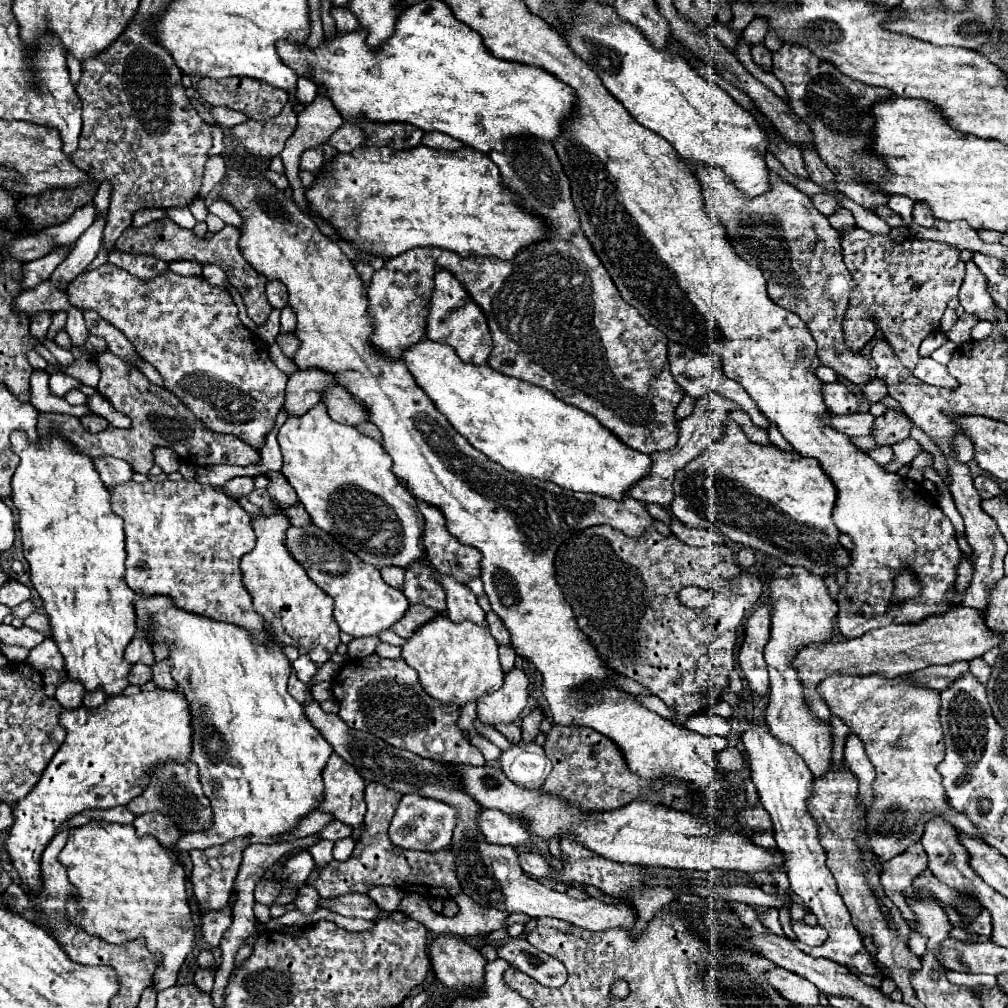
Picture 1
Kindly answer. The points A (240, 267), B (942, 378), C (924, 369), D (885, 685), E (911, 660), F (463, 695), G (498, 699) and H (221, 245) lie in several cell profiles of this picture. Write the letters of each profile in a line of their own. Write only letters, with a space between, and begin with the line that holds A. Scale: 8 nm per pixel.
A H
B C
D
E
F
G

